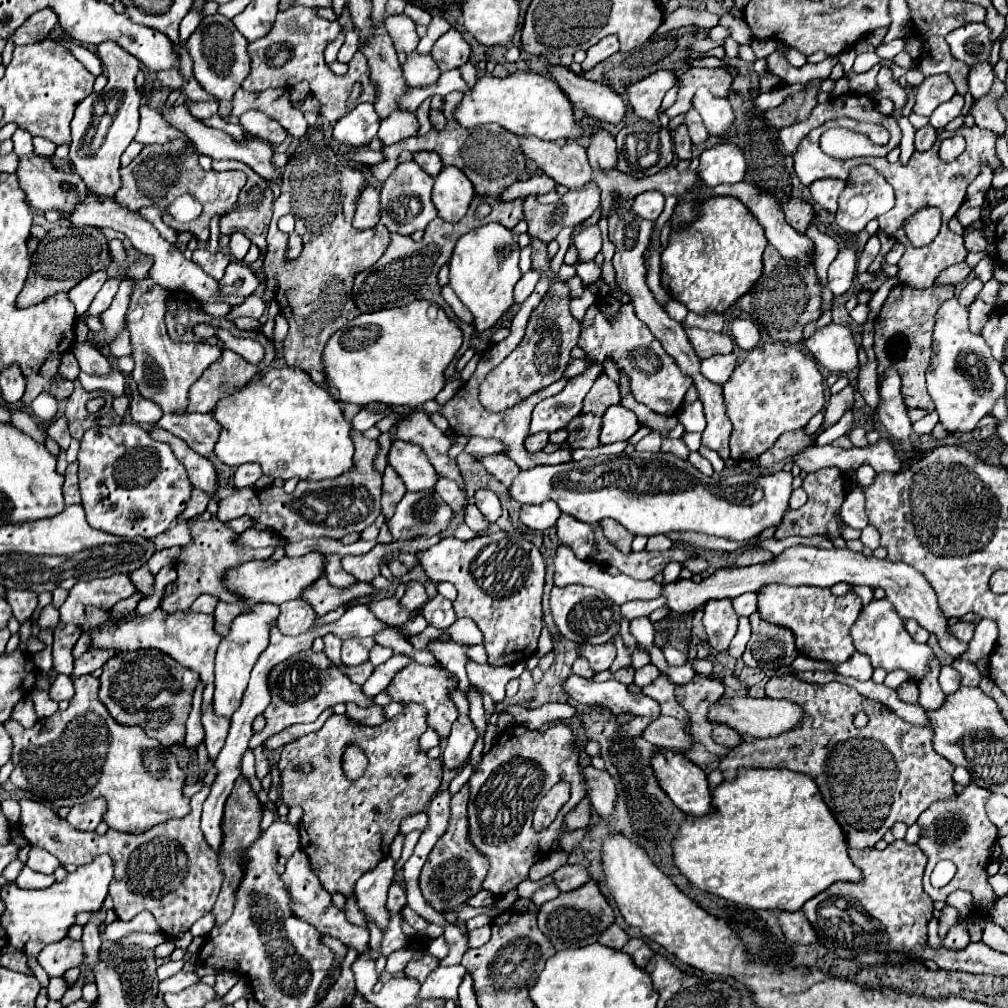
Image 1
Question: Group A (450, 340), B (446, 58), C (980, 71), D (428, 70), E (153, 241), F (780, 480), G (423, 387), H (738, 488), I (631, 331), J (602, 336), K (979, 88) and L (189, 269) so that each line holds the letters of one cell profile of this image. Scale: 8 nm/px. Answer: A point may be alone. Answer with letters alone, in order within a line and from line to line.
A G
B
C K
D
E L
F H
I J

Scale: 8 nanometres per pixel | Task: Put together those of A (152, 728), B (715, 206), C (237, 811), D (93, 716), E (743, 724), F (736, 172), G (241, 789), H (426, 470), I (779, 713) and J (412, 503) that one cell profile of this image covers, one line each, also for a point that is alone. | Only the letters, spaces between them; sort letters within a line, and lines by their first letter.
A
B
C G
D
E I
F
H
J

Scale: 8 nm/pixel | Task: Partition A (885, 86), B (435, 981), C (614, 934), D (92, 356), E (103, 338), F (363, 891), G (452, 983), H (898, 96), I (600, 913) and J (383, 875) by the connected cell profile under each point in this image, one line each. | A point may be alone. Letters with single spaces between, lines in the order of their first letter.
A H
B G
C
D
E
F J
I

